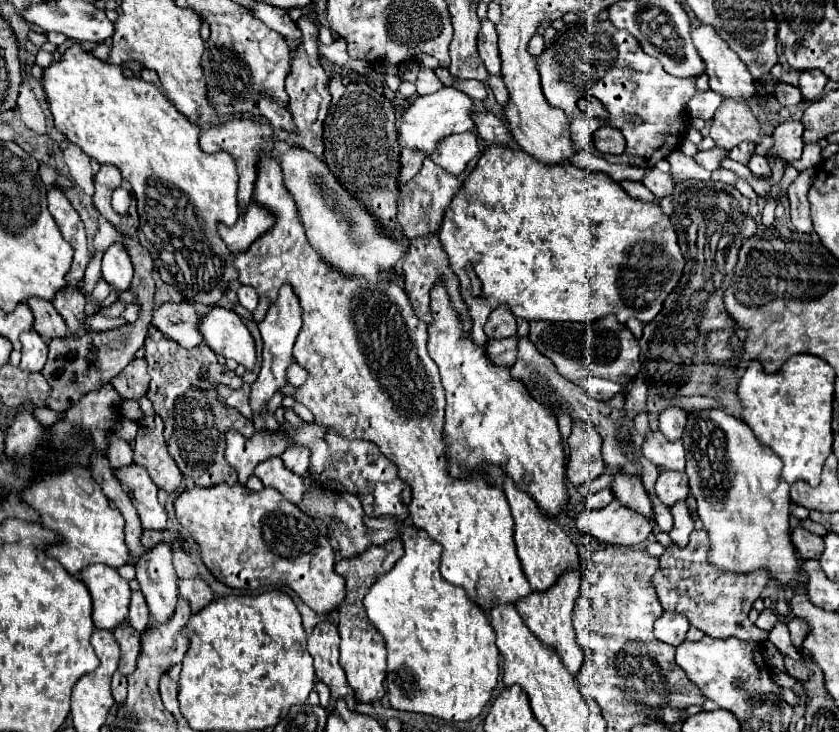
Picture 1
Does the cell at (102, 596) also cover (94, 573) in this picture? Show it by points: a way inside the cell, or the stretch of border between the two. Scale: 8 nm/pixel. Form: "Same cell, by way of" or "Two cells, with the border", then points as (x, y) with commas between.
Same cell, by way of (91, 579)

